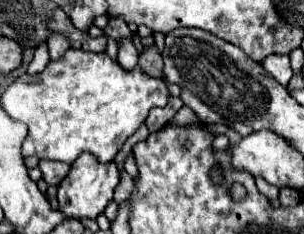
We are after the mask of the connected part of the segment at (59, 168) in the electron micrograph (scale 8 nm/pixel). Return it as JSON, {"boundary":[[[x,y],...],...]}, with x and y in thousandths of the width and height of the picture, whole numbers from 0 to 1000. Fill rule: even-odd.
{"boundary":[[[132,688],[132,731],[138,731],[138,765],[158,782],[158,791],[191,791],[230,731],[230,705],[224,697],[197,697],[197,688]]]}

